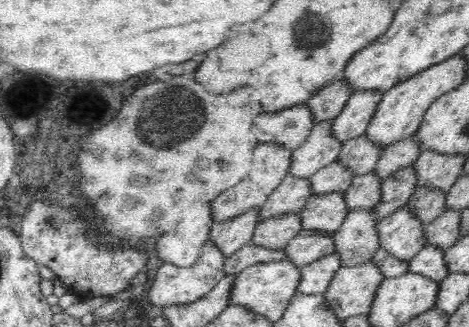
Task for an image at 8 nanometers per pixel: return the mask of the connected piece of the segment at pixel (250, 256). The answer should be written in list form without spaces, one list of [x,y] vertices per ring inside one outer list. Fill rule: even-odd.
[[[252,241],[240,247],[233,255],[226,257],[223,265],[225,275],[236,276],[250,265],[256,263],[269,263],[270,261],[281,261],[285,259],[284,248],[275,250],[255,245]]]

